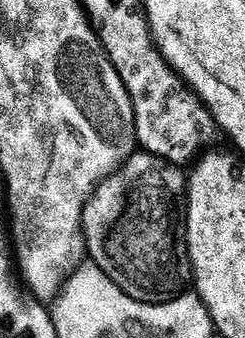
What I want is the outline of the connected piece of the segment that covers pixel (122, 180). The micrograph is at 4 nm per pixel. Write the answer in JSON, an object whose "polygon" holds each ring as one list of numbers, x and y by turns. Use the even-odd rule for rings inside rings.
{"polygon":[[139,151,100,181,83,212,88,258,133,299,160,305,188,288,192,280,187,250,187,177,178,164]]}

